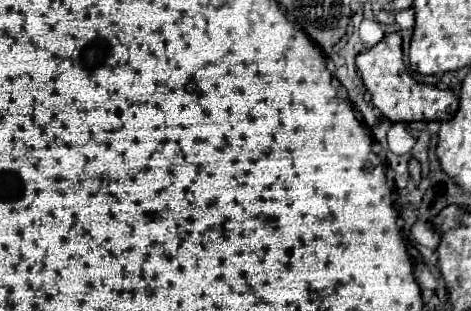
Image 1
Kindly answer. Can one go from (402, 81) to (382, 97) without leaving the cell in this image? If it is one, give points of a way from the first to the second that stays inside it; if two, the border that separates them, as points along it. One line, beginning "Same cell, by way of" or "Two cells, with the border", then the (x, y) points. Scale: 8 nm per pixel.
Same cell, by way of (399, 95)

